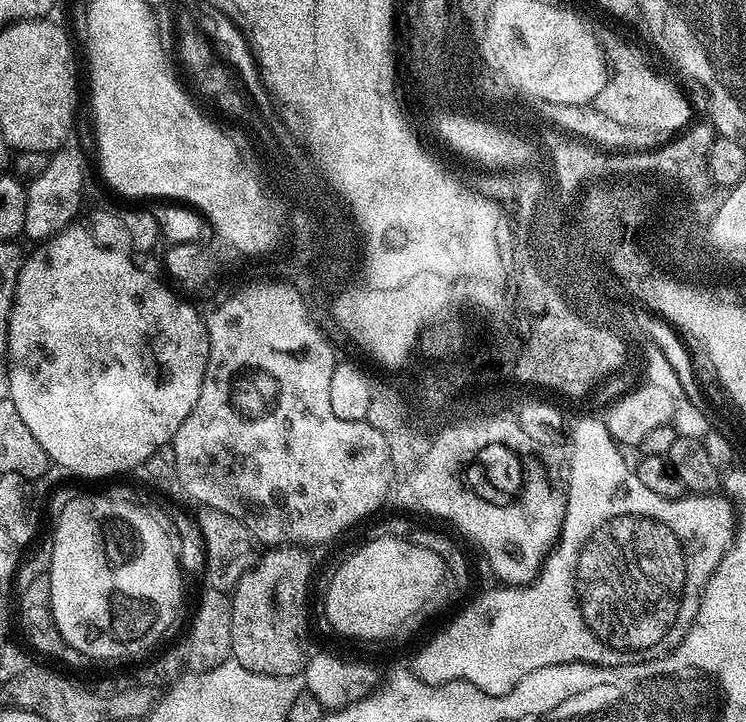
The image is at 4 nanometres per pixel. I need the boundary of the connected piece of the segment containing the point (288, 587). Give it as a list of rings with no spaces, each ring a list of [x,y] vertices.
[[[272,546],[241,575],[234,588],[231,589],[232,602],[232,654],[246,670],[254,670],[267,676],[297,676],[296,666],[300,661],[298,640],[290,640],[294,636],[294,626],[300,626],[300,608],[302,607],[302,583],[306,565],[311,559],[309,553],[300,546]]]

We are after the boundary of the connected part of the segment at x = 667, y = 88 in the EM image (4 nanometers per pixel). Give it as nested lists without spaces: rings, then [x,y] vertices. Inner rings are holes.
[[[616,44],[612,49],[609,47],[606,52],[606,59],[610,69],[608,81],[596,96],[594,108],[599,115],[608,119],[609,124],[632,128],[638,134],[644,134],[644,132],[672,132],[668,134],[676,134],[689,127],[690,121],[693,119],[693,117],[691,118],[692,108],[688,105],[687,98],[680,93],[678,85],[671,84],[666,77],[652,72],[651,66],[634,49],[627,48],[624,44]]]

